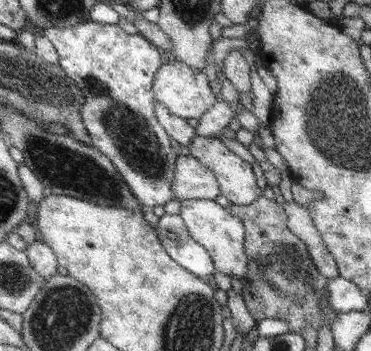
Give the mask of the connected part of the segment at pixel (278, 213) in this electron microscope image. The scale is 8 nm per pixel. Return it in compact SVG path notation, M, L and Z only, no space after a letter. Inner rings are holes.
M261 195L251 205L228 205L227 210L239 217L245 226L245 254L247 254L247 273L243 280L241 293L249 314L258 323L267 318L285 319L291 332L301 334L305 327L313 325L319 331L325 323L332 325L338 313L329 304L328 277L317 269L308 246L300 237L287 229L288 212L281 205ZM321 304L325 305L325 312Z

